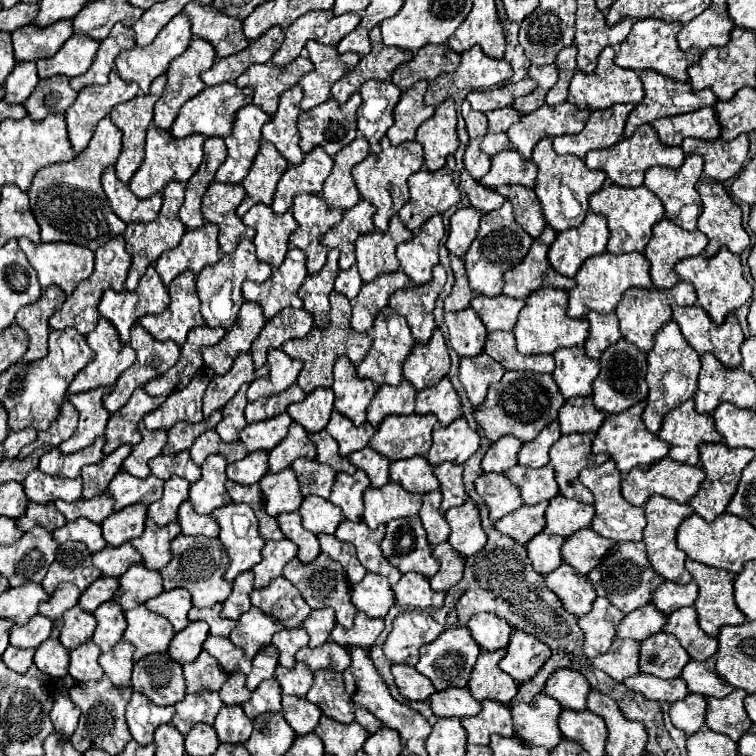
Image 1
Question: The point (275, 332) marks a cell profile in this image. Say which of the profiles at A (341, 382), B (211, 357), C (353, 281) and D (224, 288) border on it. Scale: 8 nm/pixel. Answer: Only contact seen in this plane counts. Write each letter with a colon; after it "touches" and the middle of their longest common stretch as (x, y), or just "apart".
A: apart
B: touches (257, 336)
C: apart
D: apart

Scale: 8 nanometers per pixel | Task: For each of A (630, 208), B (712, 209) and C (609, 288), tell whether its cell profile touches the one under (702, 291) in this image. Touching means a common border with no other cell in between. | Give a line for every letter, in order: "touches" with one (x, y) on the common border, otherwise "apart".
A: apart
B: touches (719, 249)
C: apart

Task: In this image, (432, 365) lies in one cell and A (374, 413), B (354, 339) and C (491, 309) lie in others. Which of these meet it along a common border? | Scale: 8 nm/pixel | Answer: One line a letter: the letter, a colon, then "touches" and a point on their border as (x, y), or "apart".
A: touches (410, 383)
B: apart
C: apart

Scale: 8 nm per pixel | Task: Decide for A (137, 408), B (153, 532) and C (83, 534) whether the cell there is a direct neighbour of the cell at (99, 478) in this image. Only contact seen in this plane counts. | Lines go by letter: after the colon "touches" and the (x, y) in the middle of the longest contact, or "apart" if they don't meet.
A: touches (117, 448)
B: apart
C: apart

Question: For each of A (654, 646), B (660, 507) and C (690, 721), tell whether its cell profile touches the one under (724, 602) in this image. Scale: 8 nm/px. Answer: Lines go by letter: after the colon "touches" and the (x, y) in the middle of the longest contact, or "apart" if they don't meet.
A: apart
B: touches (687, 569)
C: apart

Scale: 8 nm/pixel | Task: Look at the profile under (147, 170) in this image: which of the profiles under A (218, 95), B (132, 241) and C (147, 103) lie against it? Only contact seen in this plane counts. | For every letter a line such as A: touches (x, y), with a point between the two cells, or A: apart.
A: touches (187, 135)
B: touches (170, 182)
C: touches (144, 153)

